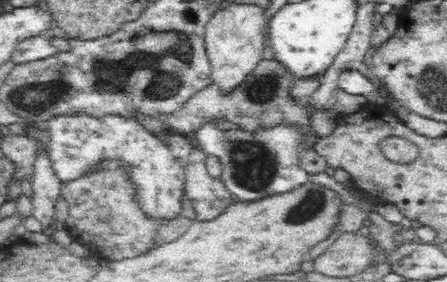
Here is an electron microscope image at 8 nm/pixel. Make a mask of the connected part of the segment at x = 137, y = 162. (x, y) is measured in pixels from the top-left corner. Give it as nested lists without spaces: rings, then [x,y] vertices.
[[[72,113],[52,116],[46,126],[50,134],[50,158],[56,174],[63,182],[80,177],[86,170],[97,166],[97,161],[102,158],[118,158],[129,165],[132,180],[138,184],[138,195],[135,200],[140,209],[152,219],[172,219],[181,213],[182,197],[184,197],[185,167],[189,155],[194,147],[190,136],[182,136],[177,132],[166,132],[166,143],[144,128],[134,117],[119,115],[104,115],[96,118],[86,113]]]

